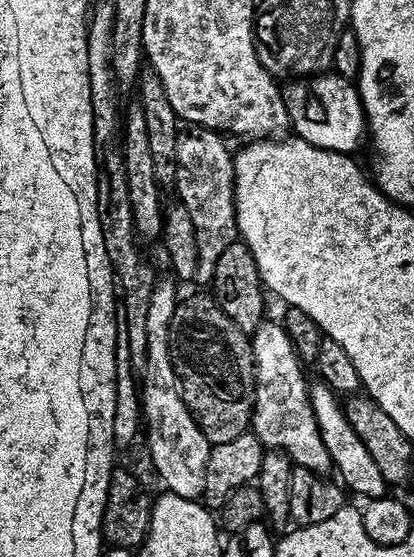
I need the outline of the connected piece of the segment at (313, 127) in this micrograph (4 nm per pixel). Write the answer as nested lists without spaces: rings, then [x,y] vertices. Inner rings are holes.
[[[321,73],[307,81],[292,81],[287,88],[283,88],[284,104],[290,113],[291,130],[299,138],[304,139],[310,145],[321,147],[327,151],[342,151],[345,153],[356,153],[360,142],[366,139],[366,120],[364,118],[364,107],[360,103],[359,90],[348,79],[333,73]]]

